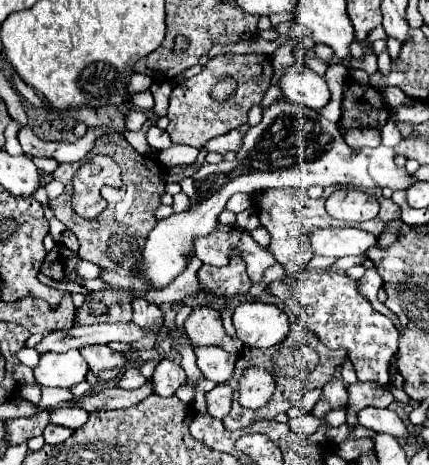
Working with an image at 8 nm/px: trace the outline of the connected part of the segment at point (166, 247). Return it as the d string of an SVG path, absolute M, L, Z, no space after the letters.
M275 99L265 111L259 125L251 127L243 139L243 147L235 161L223 161L217 165L203 163L203 167L181 181L181 189L191 195L191 209L181 213L171 213L159 219L155 229L149 233L143 255L135 265L137 275L151 285L151 289L165 289L175 277L185 273L193 255L195 239L205 237L215 231L217 217L225 209L231 195L243 191L251 193L257 189L273 187L299 187L307 189L311 185L345 185L345 187L391 187L407 189L411 177L405 169L397 169L393 161L393 149L379 145L375 149L351 149L337 125L327 121L313 109L293 105L289 99Z

